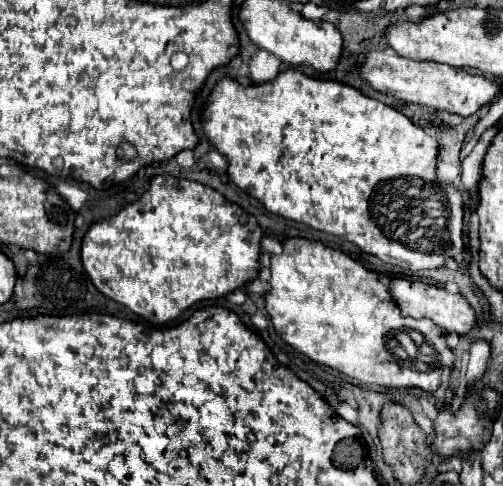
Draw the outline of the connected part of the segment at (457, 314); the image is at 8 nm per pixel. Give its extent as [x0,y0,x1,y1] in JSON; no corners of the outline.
[390,280,478,336]

